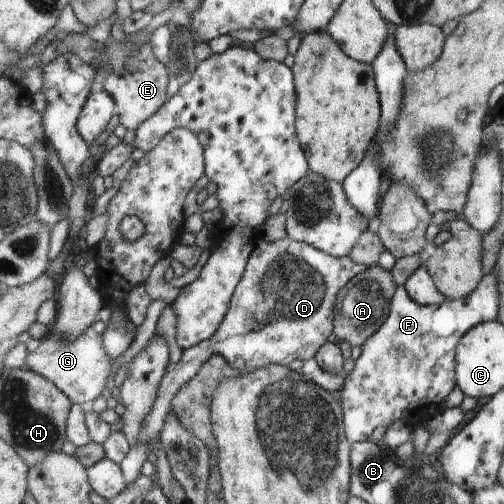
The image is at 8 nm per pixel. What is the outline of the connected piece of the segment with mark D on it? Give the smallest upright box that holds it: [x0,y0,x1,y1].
[121,236,364,484]

